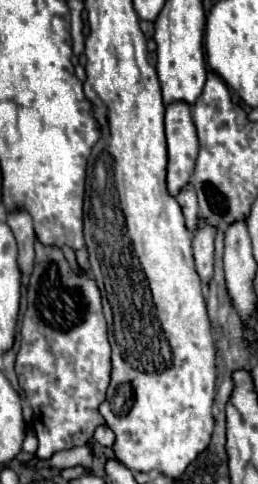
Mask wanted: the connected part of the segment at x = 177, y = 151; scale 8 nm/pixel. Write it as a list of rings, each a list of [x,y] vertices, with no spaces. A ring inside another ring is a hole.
[[[182,102],[168,104],[165,109],[165,136],[168,140],[168,192],[176,196],[194,172],[198,156],[198,138],[190,116],[190,106]]]

